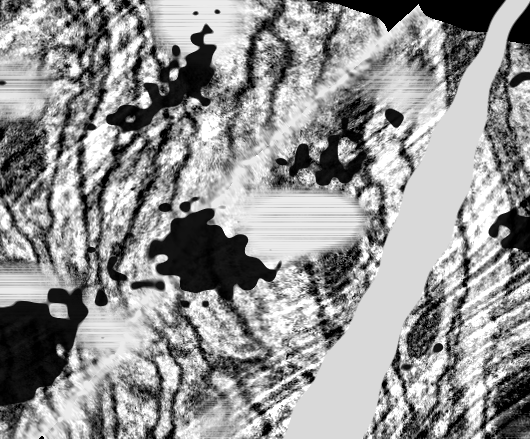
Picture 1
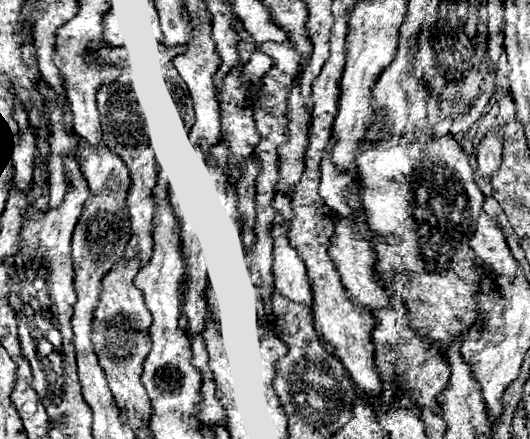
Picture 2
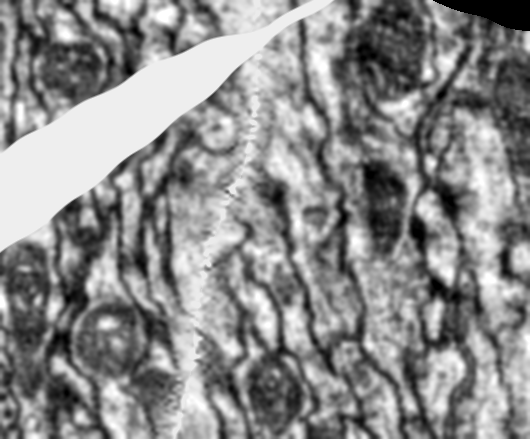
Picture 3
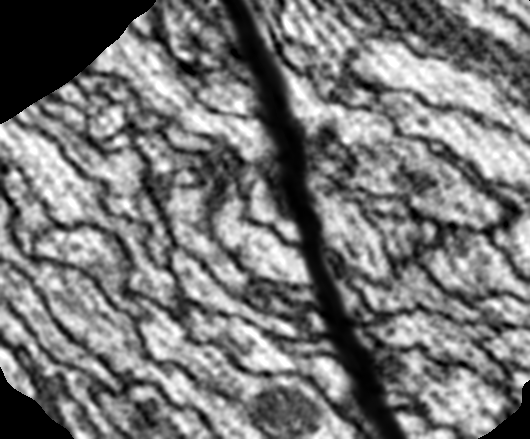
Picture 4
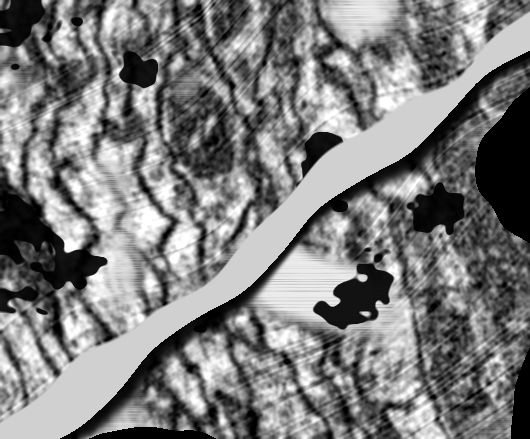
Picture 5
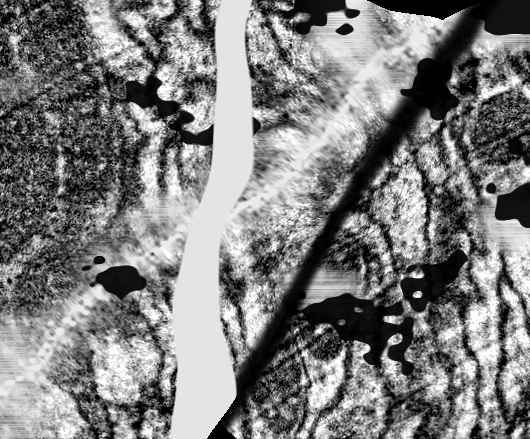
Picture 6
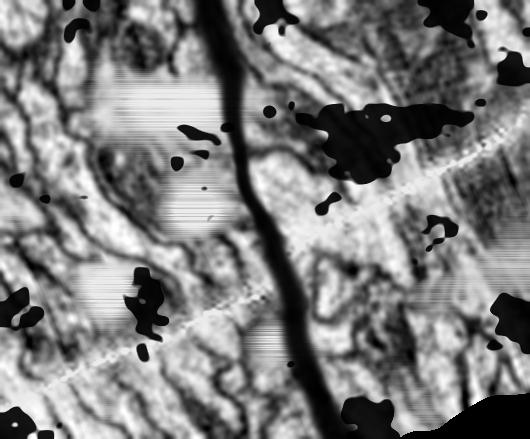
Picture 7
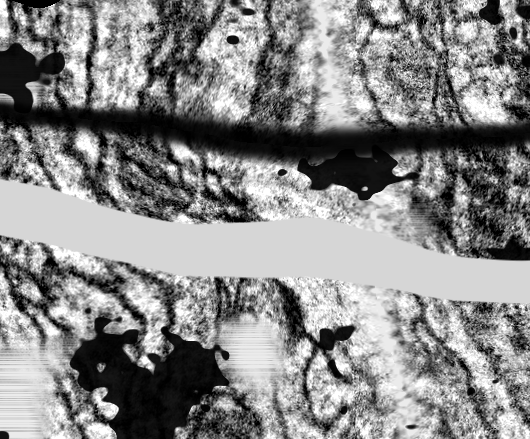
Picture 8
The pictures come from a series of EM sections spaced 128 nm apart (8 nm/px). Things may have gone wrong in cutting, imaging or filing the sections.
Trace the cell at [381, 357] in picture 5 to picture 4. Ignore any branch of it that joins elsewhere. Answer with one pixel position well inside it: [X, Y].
[389, 164]

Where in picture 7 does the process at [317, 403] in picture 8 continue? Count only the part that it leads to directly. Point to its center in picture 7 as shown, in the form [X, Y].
[337, 288]

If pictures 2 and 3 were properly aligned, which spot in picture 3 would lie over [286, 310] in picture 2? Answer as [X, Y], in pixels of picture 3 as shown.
[245, 308]

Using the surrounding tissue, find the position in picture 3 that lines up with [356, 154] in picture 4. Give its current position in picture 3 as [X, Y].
[402, 224]

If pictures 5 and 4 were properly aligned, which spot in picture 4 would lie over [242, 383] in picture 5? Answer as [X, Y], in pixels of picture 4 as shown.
[446, 368]

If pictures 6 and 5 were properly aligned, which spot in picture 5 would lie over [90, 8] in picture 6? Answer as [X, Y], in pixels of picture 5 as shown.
[434, 416]

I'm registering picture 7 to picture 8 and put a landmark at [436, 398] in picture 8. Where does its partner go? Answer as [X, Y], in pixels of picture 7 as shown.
[469, 318]

